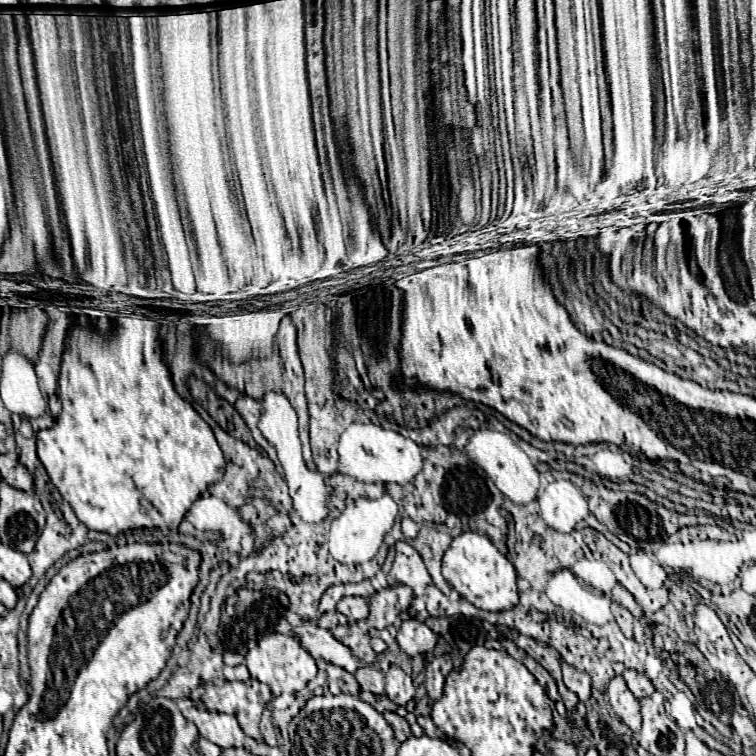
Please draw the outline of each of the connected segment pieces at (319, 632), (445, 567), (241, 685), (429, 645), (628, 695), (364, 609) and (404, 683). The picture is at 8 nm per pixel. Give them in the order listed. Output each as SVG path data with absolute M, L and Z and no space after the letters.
M302 622L300 626L292 626L294 634L300 638L300 644L314 656L314 658L322 658L334 666L340 666L348 672L356 672L360 664L354 654L350 652L348 646L344 646L342 642L338 642L328 630L316 626L314 622Z
M464 532L452 540L442 560L442 576L462 598L472 602L480 610L500 612L510 610L518 604L516 568L504 554L498 552L488 536L482 536L478 532Z
M250 678L246 682L224 682L224 686L206 684L200 702L208 710L234 714L240 722L240 728L244 728L248 736L260 740L258 722L262 710L272 697L272 692L266 684Z
M410 618L410 620L402 622L396 640L400 644L400 650L404 650L410 656L418 656L418 654L432 652L438 636L424 622Z
M616 676L610 680L608 688L606 688L606 696L608 696L608 704L612 706L614 714L632 730L638 732L642 718L640 718L640 704L638 700L632 696L632 692L628 690L628 686L624 684L622 676Z
M344 598L338 602L338 612L342 612L344 616L352 618L352 620L364 620L368 616L368 600L366 598Z
M390 666L386 672L386 696L398 706L406 706L406 702L414 696L412 678L398 666Z

